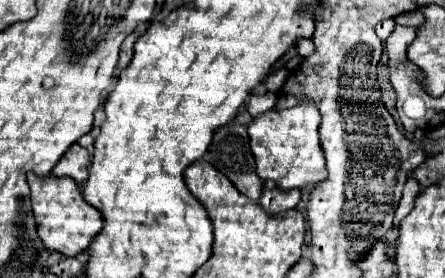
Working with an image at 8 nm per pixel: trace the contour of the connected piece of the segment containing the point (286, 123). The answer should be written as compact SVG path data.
M299 104L289 110L267 110L265 114L257 116L247 126L247 132L249 132L249 146L255 156L259 178L273 180L283 190L305 188L305 186L311 188L313 184L319 184L319 180L325 180L327 170L325 170L325 156L323 156L323 148L321 148L319 132L317 132L319 124L321 124L321 112L319 108L315 108L315 104Z

